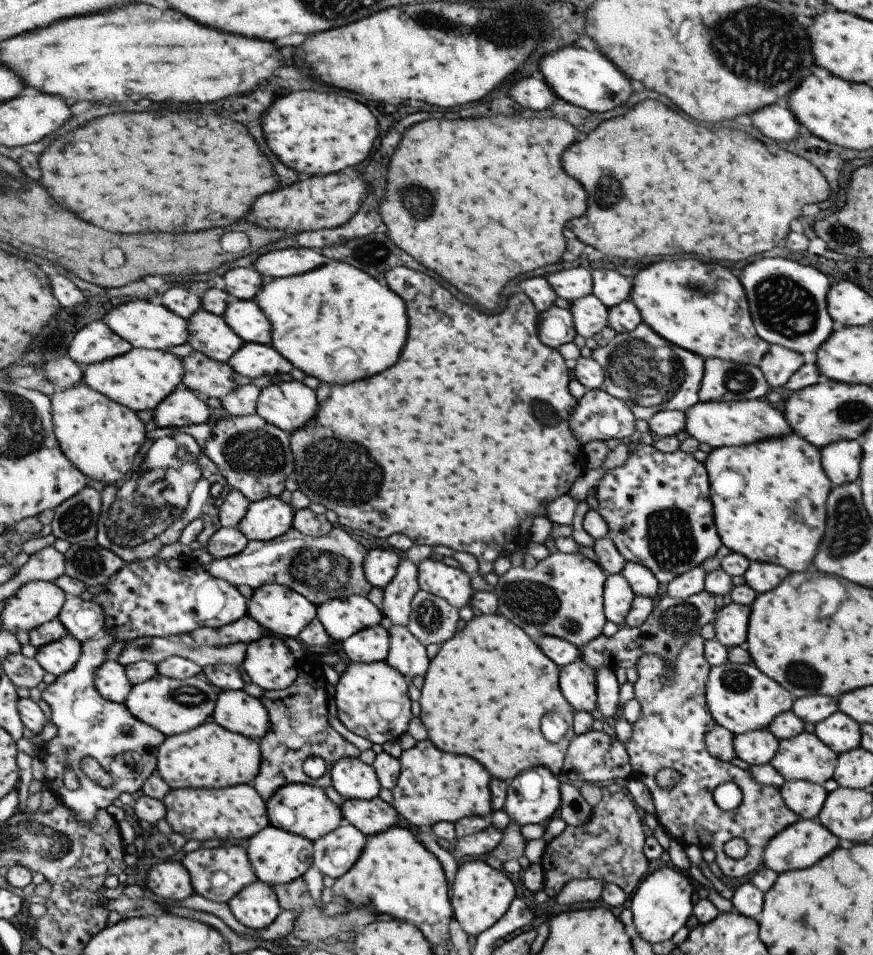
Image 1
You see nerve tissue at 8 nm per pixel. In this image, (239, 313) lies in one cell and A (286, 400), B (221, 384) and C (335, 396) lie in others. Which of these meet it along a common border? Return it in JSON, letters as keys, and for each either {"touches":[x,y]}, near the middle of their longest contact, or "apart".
{"A":"apart","B":"apart","C":"apart"}

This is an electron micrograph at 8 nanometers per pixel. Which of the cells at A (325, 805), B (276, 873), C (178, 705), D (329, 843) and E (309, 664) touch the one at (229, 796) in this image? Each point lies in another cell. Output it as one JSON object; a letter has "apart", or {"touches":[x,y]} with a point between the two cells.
{"A":{"touches":[267,812]},"B":{"touches":[259,832]},"C":"apart","D":"apart","E":{"touches":[259,793]}}

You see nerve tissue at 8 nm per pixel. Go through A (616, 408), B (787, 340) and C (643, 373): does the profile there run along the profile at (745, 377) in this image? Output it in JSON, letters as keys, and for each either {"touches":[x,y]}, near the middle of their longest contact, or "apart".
{"A":"apart","B":"apart","C":{"touches":[700,379]}}

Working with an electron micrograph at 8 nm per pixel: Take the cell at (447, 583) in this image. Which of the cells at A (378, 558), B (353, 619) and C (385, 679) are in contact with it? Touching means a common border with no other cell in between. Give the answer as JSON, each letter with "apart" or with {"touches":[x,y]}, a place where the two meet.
{"A":"apart","B":"apart","C":"apart"}

